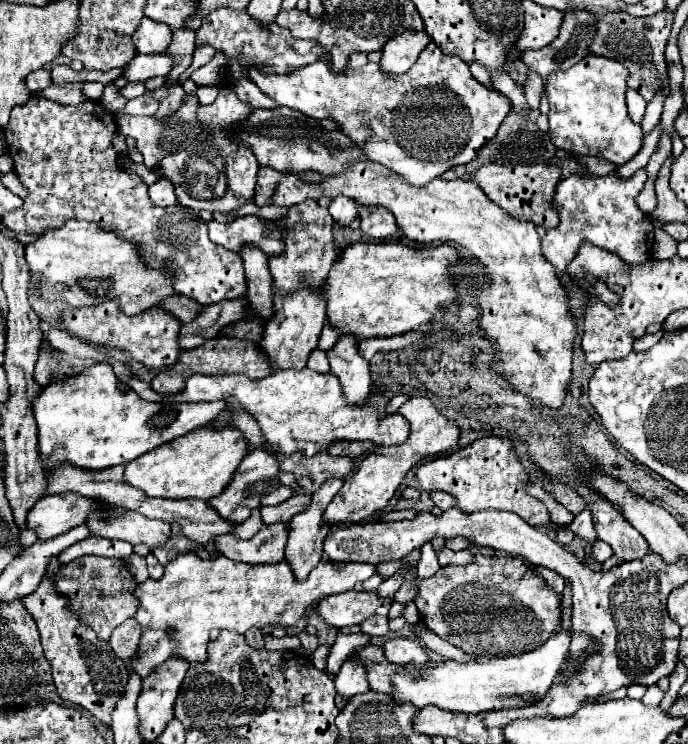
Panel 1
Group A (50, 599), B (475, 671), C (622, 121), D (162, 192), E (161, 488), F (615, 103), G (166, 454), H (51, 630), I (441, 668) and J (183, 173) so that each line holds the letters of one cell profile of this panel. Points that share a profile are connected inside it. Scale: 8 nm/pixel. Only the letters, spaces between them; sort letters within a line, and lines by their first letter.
A H
B I
C F
D
E G
J

